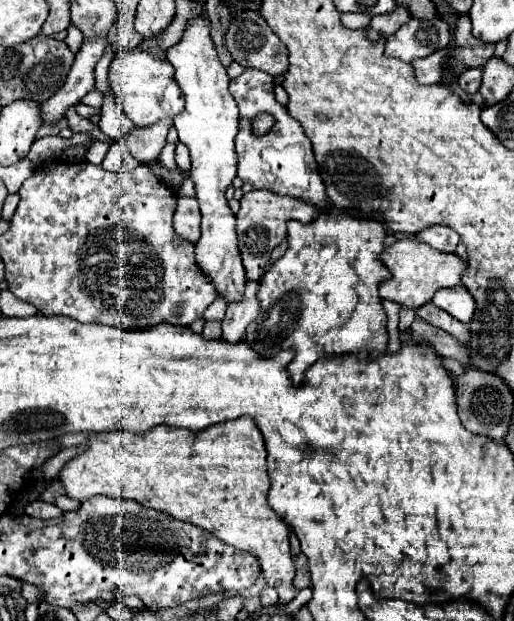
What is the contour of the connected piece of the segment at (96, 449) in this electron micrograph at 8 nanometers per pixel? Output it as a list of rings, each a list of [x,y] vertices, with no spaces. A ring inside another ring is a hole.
[[[251,417],[225,421],[201,433],[169,429],[167,425],[157,425],[149,433],[91,433],[87,447],[83,455],[69,461],[59,473],[71,499],[85,501],[95,495],[131,499],[193,523],[223,543],[255,555],[267,585],[279,593],[277,605],[293,601],[297,595],[293,587],[297,569],[289,553],[289,527],[267,503],[271,487],[267,451]]]

